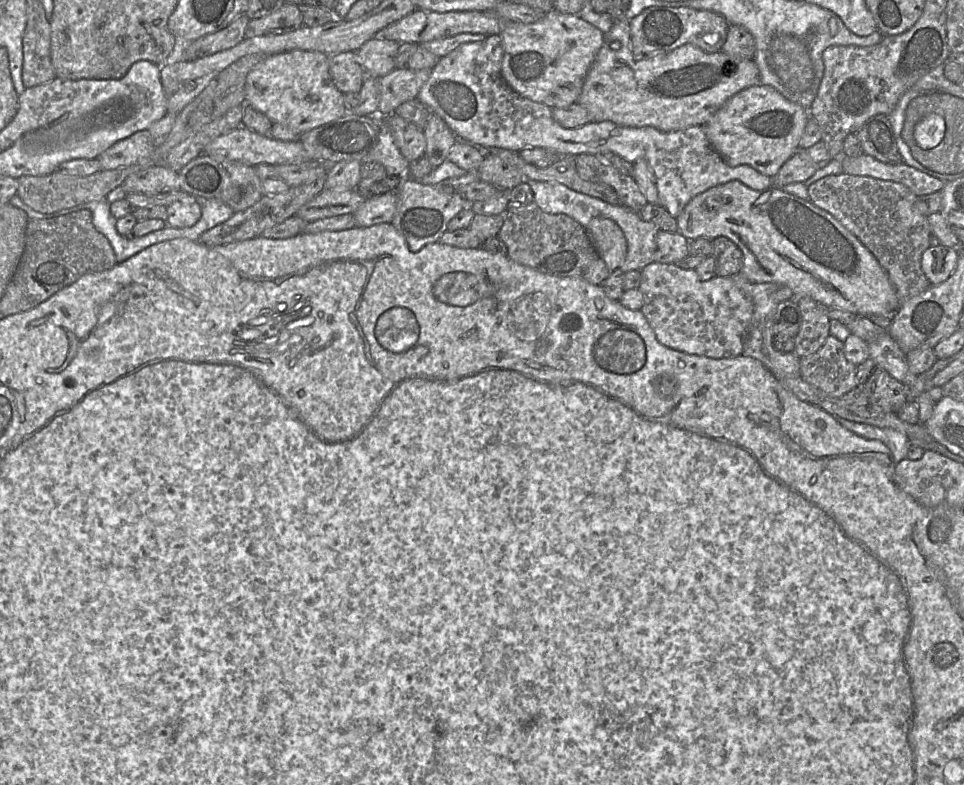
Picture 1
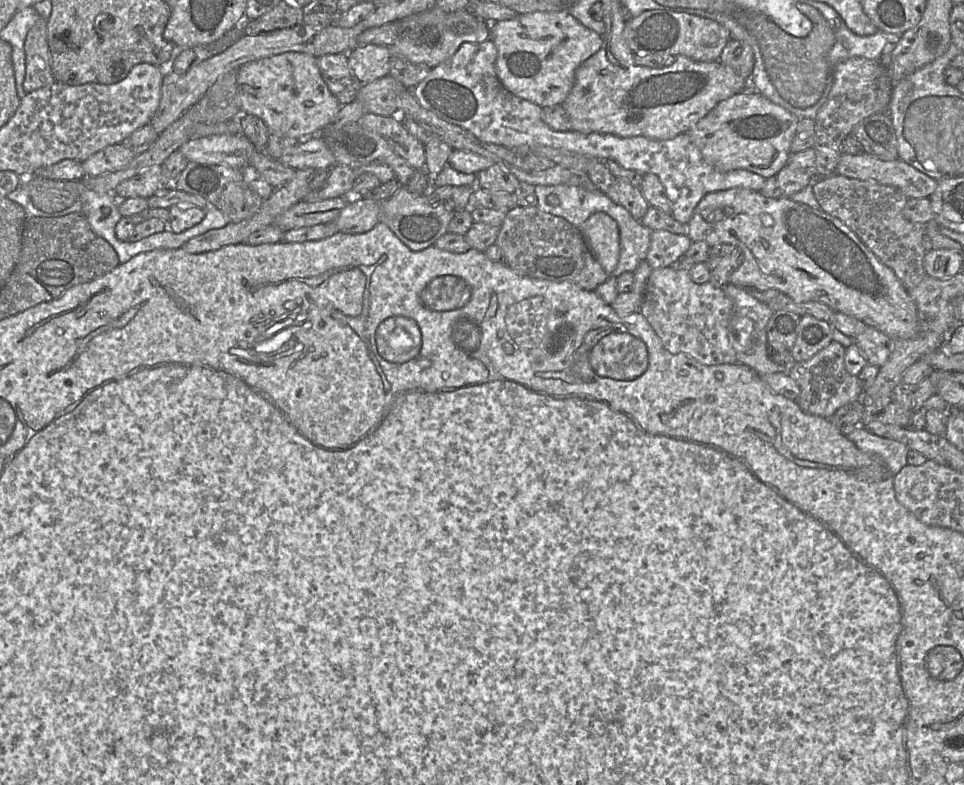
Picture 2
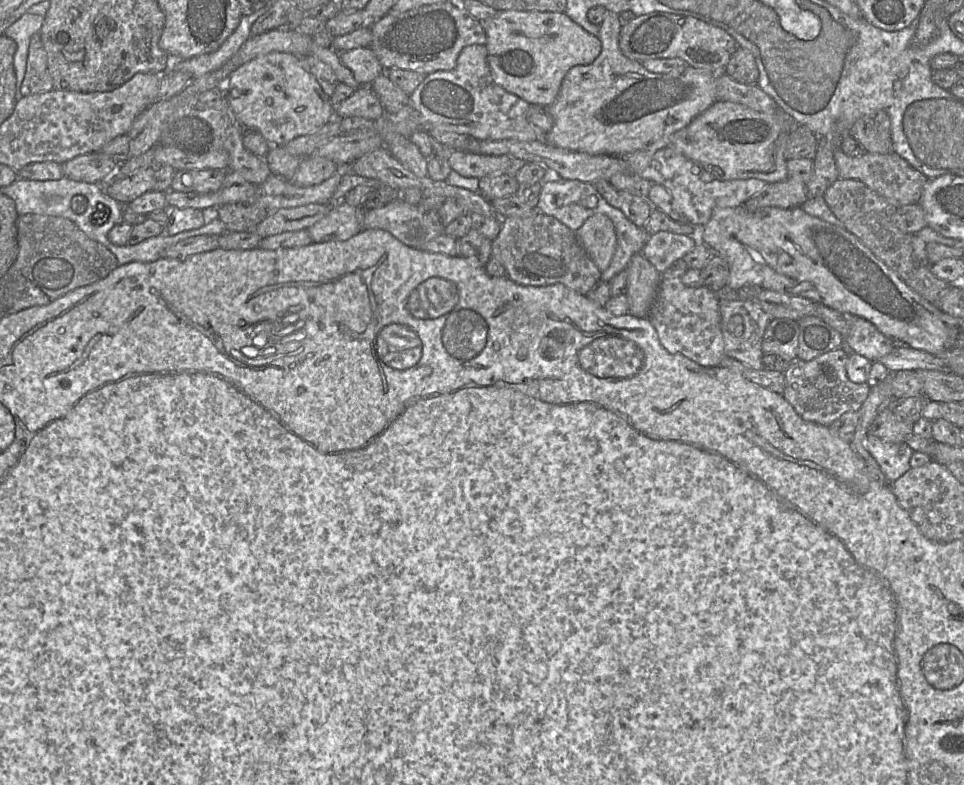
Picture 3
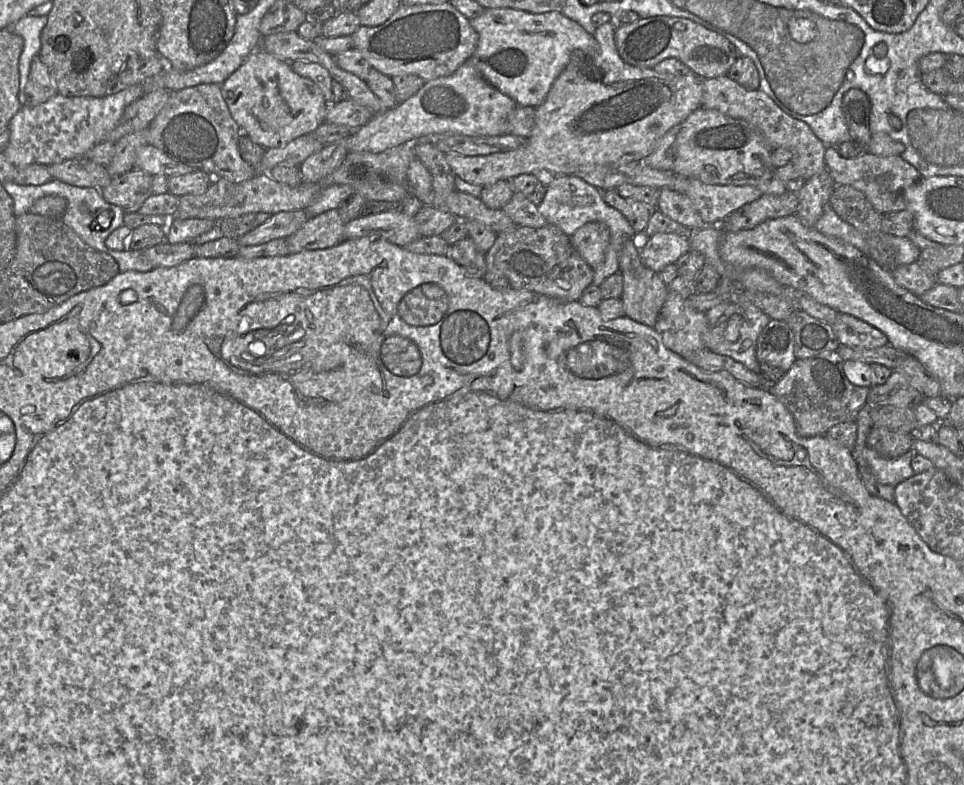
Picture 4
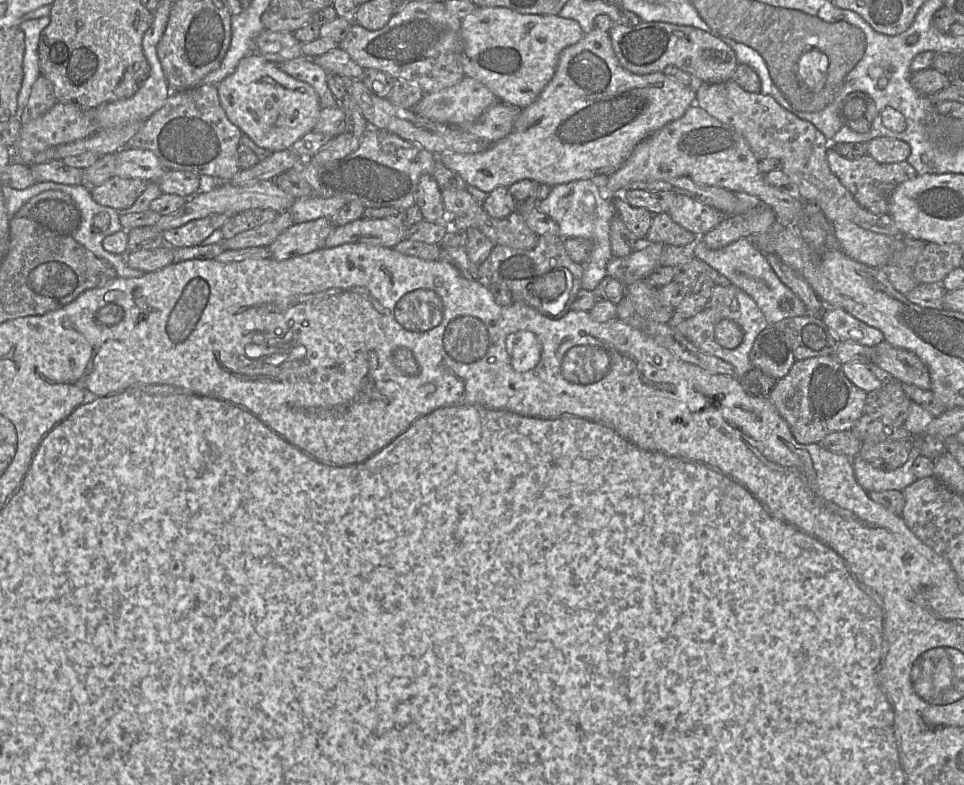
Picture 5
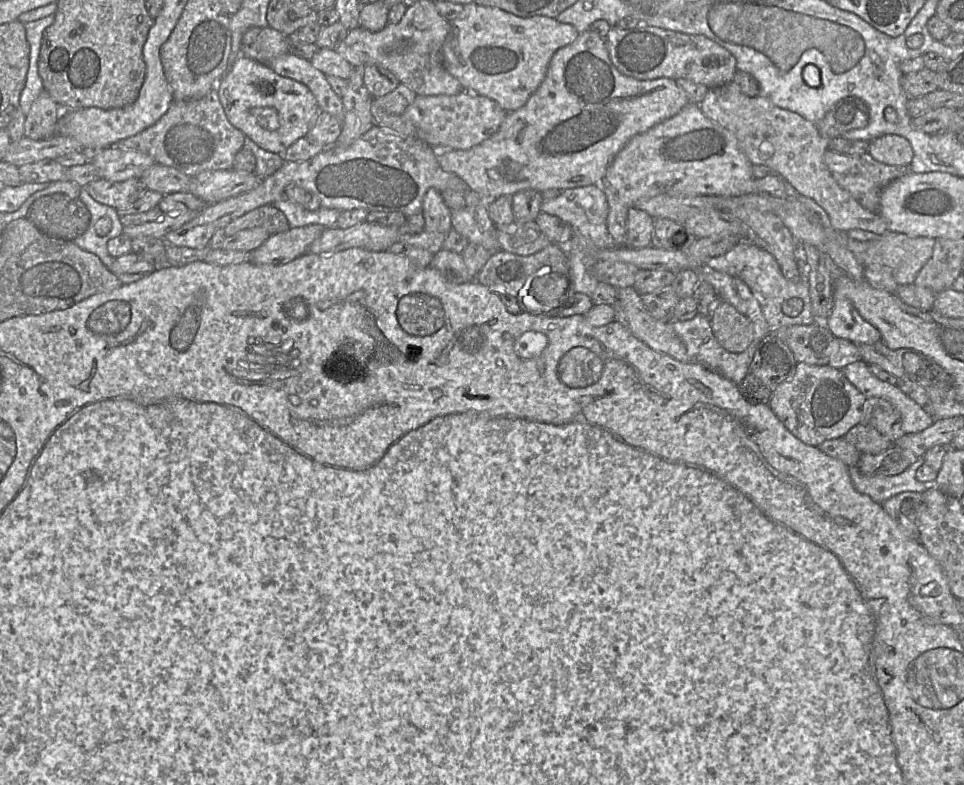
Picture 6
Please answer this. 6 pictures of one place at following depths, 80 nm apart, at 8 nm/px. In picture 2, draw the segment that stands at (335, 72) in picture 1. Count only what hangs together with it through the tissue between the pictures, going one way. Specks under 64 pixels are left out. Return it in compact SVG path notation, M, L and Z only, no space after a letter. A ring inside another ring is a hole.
M327 54L316 57L323 80L332 94L337 95L357 84L348 63L348 54Z

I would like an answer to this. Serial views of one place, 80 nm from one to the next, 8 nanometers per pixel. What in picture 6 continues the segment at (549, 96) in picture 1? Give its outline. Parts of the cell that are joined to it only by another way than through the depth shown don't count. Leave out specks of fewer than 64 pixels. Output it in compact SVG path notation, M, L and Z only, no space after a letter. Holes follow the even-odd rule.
M477 3L463 6L463 11L450 22L451 27L443 45L444 65L460 82L464 91L495 101L507 113L526 104L544 80L549 62L556 51L573 43L580 35L574 26L561 23L556 18L546 16L522 18L499 8Z

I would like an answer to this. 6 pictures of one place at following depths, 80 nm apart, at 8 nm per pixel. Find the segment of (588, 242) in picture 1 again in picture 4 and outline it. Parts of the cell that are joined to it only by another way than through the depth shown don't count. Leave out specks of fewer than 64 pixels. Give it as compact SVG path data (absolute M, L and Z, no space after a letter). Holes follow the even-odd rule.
M550 223L541 228L516 226L512 231L497 234L485 261L487 271L504 275L511 288L533 291L562 302L578 301L594 276L593 268L575 250L570 236Z

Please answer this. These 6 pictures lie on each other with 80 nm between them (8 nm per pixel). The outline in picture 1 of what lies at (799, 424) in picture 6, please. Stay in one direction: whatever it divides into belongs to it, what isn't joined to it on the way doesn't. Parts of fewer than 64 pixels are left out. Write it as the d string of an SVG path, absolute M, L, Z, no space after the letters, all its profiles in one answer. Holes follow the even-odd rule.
M831 334L817 352L800 359L800 377L837 399L857 386L856 366L846 359L844 343Z

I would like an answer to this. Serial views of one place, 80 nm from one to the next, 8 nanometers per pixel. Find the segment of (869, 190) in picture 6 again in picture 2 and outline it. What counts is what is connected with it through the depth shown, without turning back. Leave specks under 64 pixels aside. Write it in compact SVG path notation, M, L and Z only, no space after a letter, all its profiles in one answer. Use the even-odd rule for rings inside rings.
M865 152L860 155L842 153L836 173L848 178L869 180L895 187L908 199L929 198L938 185L938 181L900 158L884 161Z

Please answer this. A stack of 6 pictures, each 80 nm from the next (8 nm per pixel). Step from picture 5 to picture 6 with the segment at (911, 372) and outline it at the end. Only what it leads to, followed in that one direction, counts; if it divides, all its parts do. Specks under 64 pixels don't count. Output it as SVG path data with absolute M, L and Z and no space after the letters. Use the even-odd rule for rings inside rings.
M882 341L858 345L858 348L862 361L868 365L878 366L880 369L894 375L897 379L905 376L904 355L908 352L917 352L907 348L892 350Z

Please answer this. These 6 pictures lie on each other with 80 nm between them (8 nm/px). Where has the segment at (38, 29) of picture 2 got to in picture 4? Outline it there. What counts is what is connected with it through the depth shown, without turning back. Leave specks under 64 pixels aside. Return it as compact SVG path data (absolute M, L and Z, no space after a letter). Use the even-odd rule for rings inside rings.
M37 55L31 62L29 78L25 87L26 103L24 105L35 106L44 103L55 94L57 94L57 90L48 68Z

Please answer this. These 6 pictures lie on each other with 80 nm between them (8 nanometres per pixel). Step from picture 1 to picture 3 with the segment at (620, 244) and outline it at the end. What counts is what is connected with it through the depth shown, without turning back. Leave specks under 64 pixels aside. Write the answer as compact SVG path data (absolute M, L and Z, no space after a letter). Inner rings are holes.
M594 214L575 232L598 269L605 271L610 265L617 243L611 219L605 214Z

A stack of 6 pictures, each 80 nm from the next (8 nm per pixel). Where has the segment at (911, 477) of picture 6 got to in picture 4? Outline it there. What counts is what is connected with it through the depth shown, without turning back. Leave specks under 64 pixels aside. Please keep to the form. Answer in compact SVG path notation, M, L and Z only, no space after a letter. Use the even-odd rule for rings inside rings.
M865 447L863 450L863 457L876 480L881 484L893 487L915 474L911 461L916 454L916 451L911 448L900 457L888 459L880 456L871 448Z

